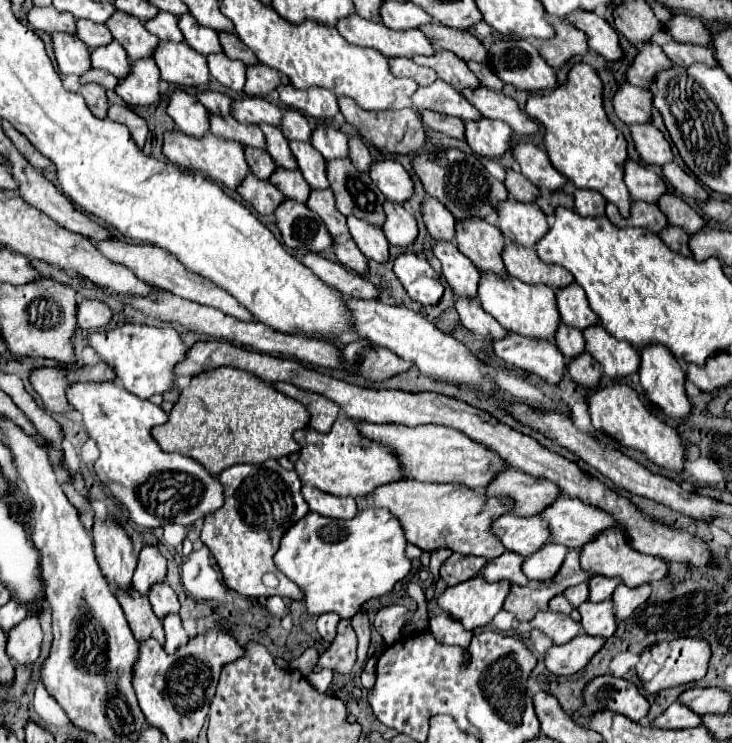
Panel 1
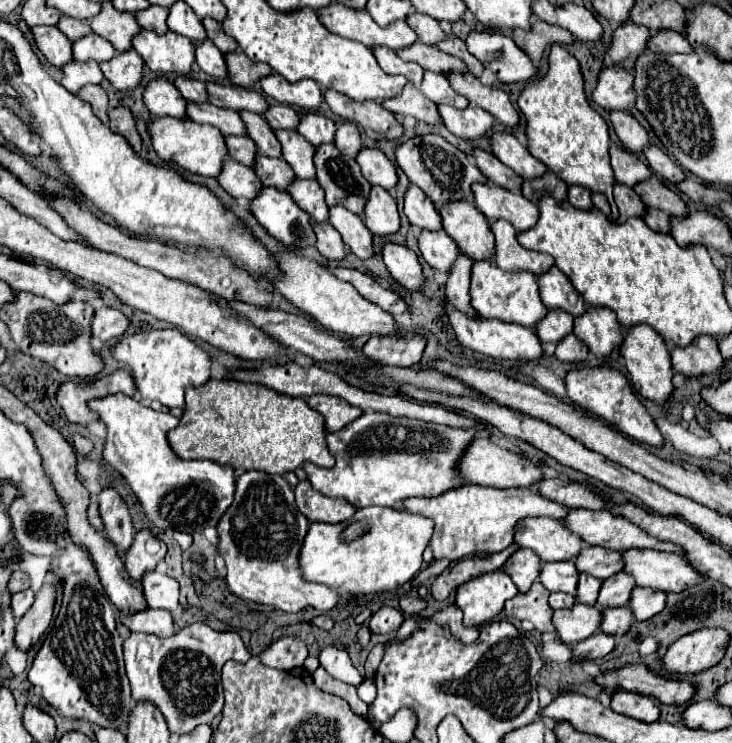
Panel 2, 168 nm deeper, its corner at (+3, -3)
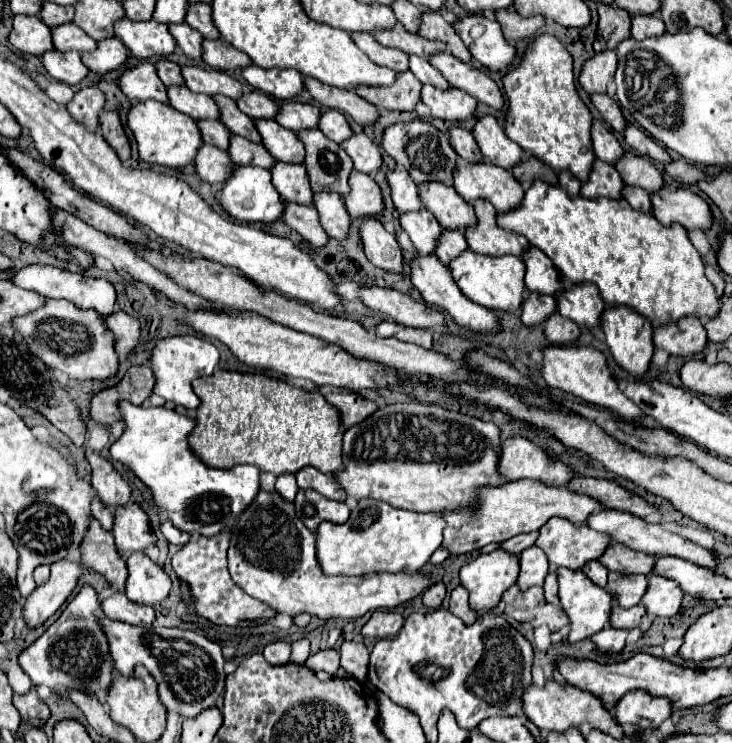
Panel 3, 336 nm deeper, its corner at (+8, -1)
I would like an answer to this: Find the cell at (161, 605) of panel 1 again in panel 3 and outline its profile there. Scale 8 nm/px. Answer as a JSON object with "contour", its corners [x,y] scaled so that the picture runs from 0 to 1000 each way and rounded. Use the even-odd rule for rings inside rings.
{"contour":[[[183,743],[172,751],[175,781],[169,799],[186,813],[213,813],[232,797],[230,773],[208,756],[197,743]]]}

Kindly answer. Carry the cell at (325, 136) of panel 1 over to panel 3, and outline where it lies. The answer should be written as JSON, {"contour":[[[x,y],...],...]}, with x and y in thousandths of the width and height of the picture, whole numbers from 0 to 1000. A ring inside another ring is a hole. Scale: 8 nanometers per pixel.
{"contour":[[[391,135],[380,143],[377,164],[399,178],[407,178],[413,172],[432,172],[437,162],[437,148],[429,140],[413,140]]]}

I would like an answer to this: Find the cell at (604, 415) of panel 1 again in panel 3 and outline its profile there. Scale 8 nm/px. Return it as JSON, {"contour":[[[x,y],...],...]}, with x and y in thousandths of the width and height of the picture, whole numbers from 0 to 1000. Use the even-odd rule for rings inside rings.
{"contour":[[[746,466],[740,468],[740,506],[746,511],[746,517],[751,522],[762,522],[770,525],[787,536],[795,536],[811,546],[822,546],[836,552],[844,563],[850,565],[866,565],[874,557],[874,552],[869,549],[869,544],[863,544],[863,538],[858,538],[847,525],[844,517],[839,514],[828,482],[820,471],[806,468],[806,466]]]}

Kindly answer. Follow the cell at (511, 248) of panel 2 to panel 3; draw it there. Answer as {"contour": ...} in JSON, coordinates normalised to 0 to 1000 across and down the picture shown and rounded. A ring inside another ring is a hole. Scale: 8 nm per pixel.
{"contour":[[[648,269],[648,283],[650,301],[634,310],[634,320],[642,336],[669,345],[713,345],[721,336],[724,328],[716,318],[708,318],[705,312],[689,310],[678,301],[678,280],[667,275],[667,269]]]}

